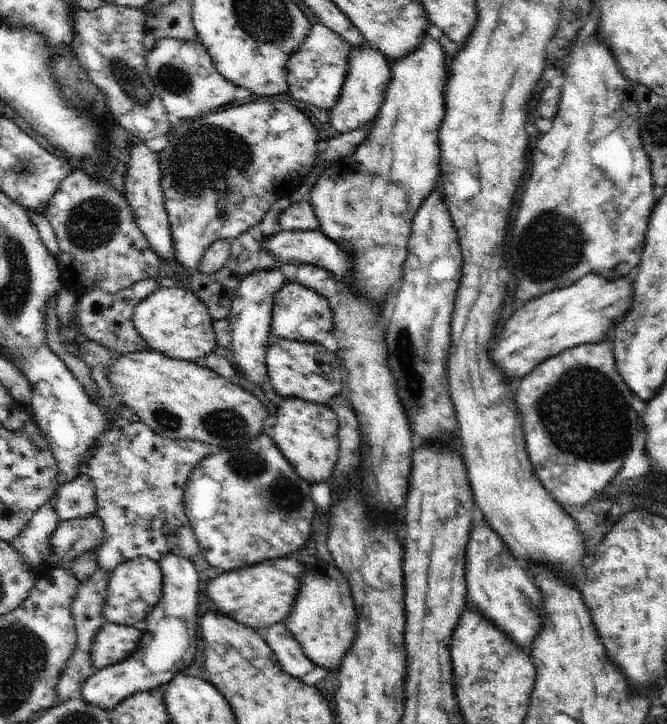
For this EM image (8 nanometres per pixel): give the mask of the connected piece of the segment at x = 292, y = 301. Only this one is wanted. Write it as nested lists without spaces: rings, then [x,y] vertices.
[[[296,281],[288,282],[274,296],[271,334],[273,339],[286,338],[286,340],[320,344],[334,328],[330,318],[332,318],[332,310],[324,296],[320,296],[310,288],[300,286]]]

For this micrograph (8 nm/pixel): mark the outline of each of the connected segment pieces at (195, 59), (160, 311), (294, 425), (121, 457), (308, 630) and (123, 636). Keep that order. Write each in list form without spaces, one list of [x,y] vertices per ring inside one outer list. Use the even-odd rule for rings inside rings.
[[[174,38],[155,41],[154,48],[146,54],[146,68],[167,112],[180,119],[199,119],[236,101],[237,86],[218,72],[202,42]]]
[[[158,288],[154,294],[144,298],[136,306],[132,322],[150,349],[157,350],[170,358],[196,362],[212,354],[218,346],[214,320],[206,304],[192,291],[183,288]]]
[[[299,398],[284,399],[276,410],[276,424],[270,428],[270,437],[280,452],[288,459],[294,470],[311,485],[328,482],[333,475],[340,452],[339,422],[337,414],[328,405],[308,402]]]
[[[136,414],[124,417],[111,423],[112,428],[106,432],[94,456],[84,466],[84,474],[90,477],[96,488],[96,515],[104,524],[106,540],[96,552],[97,563],[109,572],[119,564],[128,562],[139,556],[146,556],[160,562],[166,554],[176,554],[192,560],[195,555],[202,554],[198,540],[188,524],[186,506],[184,506],[184,490],[190,480],[192,470],[211,455],[210,445],[198,440],[169,439],[156,434],[148,428]]]
[[[315,560],[306,567],[300,578],[300,592],[290,616],[286,618],[290,632],[300,643],[304,654],[315,664],[332,674],[338,670],[342,658],[352,648],[358,622],[356,606],[350,596],[348,580],[336,570],[336,566],[319,564]]]
[[[107,621],[98,630],[90,646],[90,662],[95,671],[108,668],[138,650],[142,631]]]

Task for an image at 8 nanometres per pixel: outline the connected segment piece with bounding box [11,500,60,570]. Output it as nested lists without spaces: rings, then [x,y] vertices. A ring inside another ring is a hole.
[[[50,500],[38,508],[22,532],[11,542],[30,568],[37,570],[47,562],[46,558],[50,554],[50,538],[59,522],[60,518]]]

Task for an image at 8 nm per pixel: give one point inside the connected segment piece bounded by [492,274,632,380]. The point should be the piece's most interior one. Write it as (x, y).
(583, 313)

